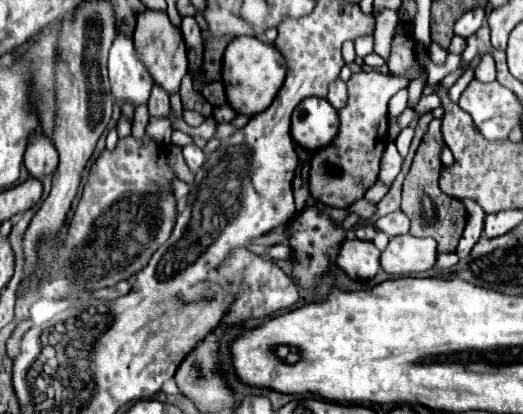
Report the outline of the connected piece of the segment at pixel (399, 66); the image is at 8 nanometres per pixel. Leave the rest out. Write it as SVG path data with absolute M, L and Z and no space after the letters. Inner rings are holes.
M406 34L394 36L388 68L390 68L392 76L402 76L410 82L422 76L422 70L418 68L416 56L414 56L414 40L410 36L406 36Z

